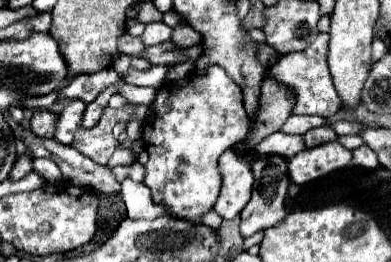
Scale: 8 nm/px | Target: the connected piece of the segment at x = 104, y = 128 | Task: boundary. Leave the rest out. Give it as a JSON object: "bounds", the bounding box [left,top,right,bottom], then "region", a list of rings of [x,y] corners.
{"bounds":[71,103,135,165],"region":[[[131,103],[123,105],[119,109],[107,107],[95,127],[91,127],[91,129],[81,127],[79,133],[75,133],[71,147],[75,147],[79,153],[87,155],[89,159],[97,161],[99,165],[107,165],[113,151],[117,149],[117,143],[113,137],[113,127],[115,127],[115,123],[131,121],[133,111],[135,111],[135,107]]]}

